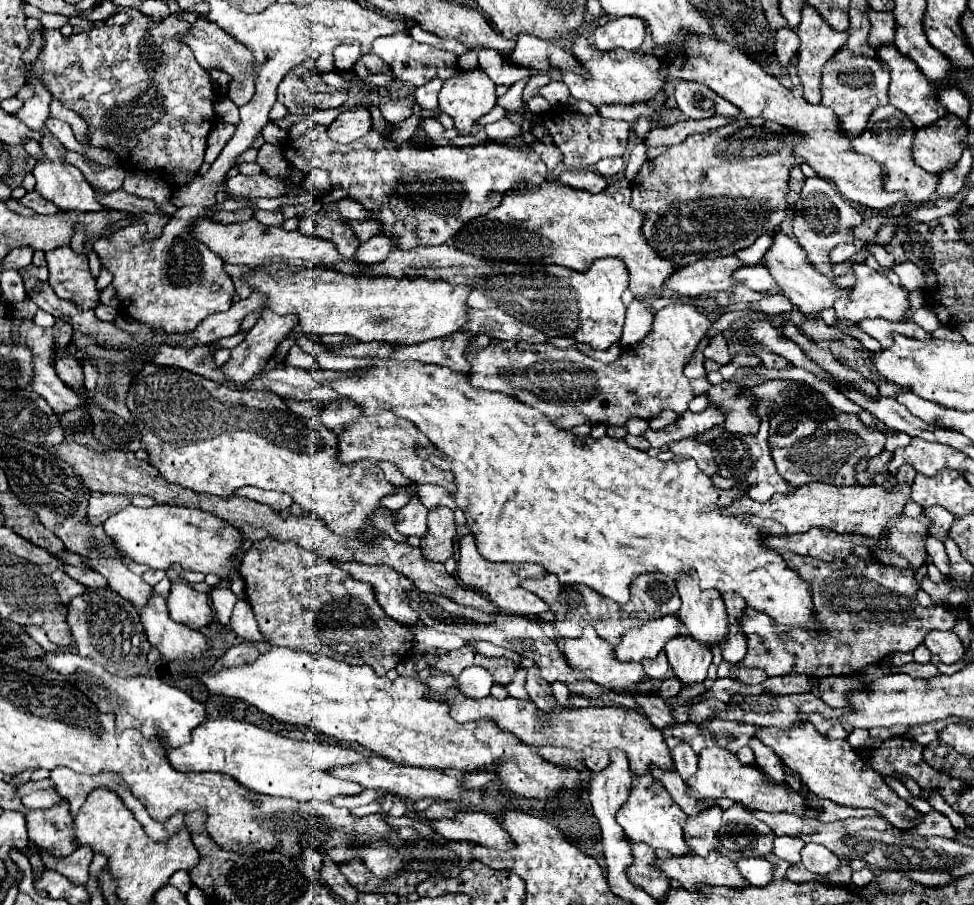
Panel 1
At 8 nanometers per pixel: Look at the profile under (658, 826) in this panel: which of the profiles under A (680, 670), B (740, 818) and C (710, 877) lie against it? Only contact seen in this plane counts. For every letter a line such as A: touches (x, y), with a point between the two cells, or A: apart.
A: apart
B: apart
C: touches (682, 855)

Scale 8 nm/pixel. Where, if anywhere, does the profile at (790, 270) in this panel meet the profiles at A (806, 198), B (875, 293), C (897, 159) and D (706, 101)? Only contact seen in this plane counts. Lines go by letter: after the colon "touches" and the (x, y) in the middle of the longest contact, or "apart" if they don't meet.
A: touches (808, 260)
B: touches (841, 297)
C: apart
D: apart

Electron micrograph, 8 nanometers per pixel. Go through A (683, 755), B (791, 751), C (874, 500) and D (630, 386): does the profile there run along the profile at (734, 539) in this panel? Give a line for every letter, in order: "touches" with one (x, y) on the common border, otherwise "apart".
A: apart
B: apart
C: touches (779, 524)
D: touches (520, 401)

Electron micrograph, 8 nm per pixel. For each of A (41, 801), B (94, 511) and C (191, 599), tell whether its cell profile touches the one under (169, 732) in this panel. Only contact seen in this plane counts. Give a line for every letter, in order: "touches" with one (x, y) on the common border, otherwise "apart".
A: apart
B: apart
C: apart

